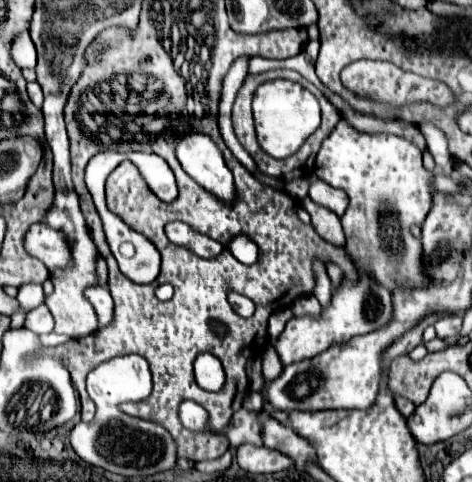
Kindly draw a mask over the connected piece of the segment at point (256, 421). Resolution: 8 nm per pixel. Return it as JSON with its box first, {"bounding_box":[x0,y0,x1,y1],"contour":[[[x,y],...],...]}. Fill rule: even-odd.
{"bounding_box":[226,388,272,448],"contour":[[[264,388],[264,406],[260,412],[248,412],[246,408],[240,408],[234,412],[230,426],[226,428],[226,436],[230,440],[232,448],[238,448],[242,442],[250,442],[256,446],[262,446],[262,418],[272,412],[272,406],[266,398],[266,388]]]}

